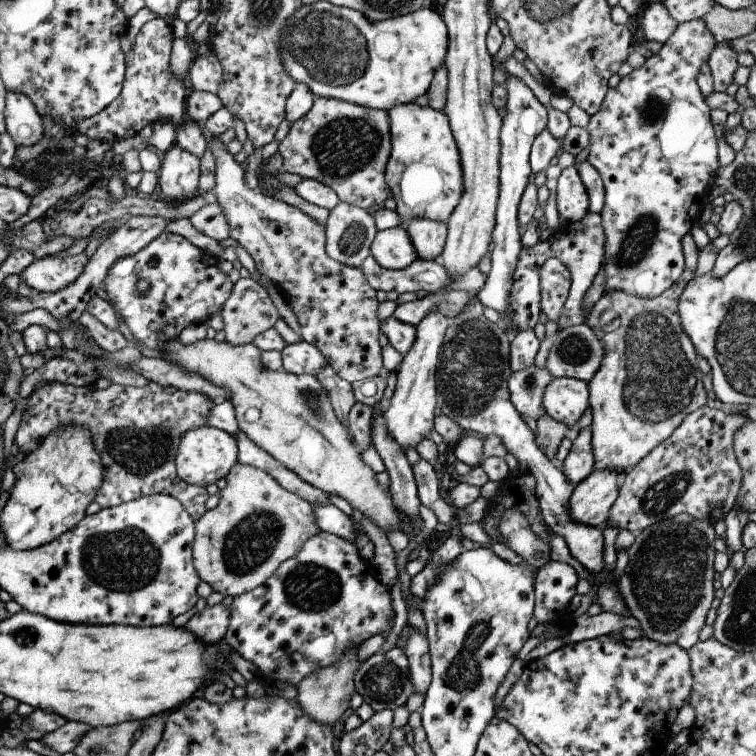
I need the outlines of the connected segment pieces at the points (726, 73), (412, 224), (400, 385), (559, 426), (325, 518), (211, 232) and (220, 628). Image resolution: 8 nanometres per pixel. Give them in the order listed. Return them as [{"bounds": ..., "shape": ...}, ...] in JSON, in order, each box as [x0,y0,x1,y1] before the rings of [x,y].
[{"bounds":[709,41,738,93],"shape":[[[720,41],[714,54],[710,57],[709,64],[712,68],[713,85],[716,91],[724,93],[732,84],[734,72],[738,68],[737,54],[728,41]]]},{"bounds":[404,219,447,261],"shape":[[[412,219],[404,226],[413,242],[418,259],[434,261],[440,258],[445,247],[447,223]]]},{"bounds":[383,311,451,453],"shape":[[[432,311],[415,326],[416,338],[410,350],[396,369],[396,388],[390,403],[383,410],[387,433],[399,442],[406,453],[408,446],[416,448],[416,444],[424,438],[435,437],[434,410],[437,407],[437,362],[441,353],[442,341],[450,326],[451,319],[440,311]]]},{"bounds":[534,413,572,460],"shape":[[[544,413],[540,418],[537,418],[534,434],[535,441],[541,451],[552,460],[556,456],[560,442],[572,433],[563,422],[555,421],[548,413]]]},{"bounds":[313,504,356,543],"shape":[[[328,504],[322,506],[313,506],[316,522],[322,531],[334,533],[340,538],[346,539],[351,543],[356,540],[352,517],[349,517],[335,505]]]},{"bounds":[189,201,231,242],"shape":[[[218,201],[204,205],[189,219],[198,232],[202,232],[218,242],[230,237],[231,226],[228,224],[223,208]]]},{"bounds":[184,603,230,643],"shape":[[[222,603],[206,605],[201,612],[190,618],[184,627],[205,643],[218,643],[225,638],[230,617],[229,608]]]}]

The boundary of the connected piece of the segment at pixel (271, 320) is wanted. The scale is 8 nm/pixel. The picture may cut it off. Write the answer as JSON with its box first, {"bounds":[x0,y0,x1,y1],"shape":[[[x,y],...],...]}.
{"bounds":[221,277,280,345],"shape":[[[252,277],[241,278],[233,284],[230,298],[227,298],[223,304],[221,315],[224,321],[225,340],[231,345],[252,343],[258,333],[274,327],[274,324],[280,318],[278,309],[267,290]]]}

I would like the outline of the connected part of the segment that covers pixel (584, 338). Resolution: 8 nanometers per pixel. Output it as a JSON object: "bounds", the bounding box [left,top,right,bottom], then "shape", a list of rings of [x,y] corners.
{"bounds":[545,322,605,382],"shape":[[[585,322],[555,334],[545,367],[553,377],[588,382],[601,365],[605,349]]]}

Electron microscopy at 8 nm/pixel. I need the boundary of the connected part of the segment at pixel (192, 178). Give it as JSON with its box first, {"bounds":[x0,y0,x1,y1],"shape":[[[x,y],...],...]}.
{"bounds":[158,144,200,202],"shape":[[[177,144],[163,154],[158,170],[160,190],[174,202],[186,201],[197,195],[200,159]]]}

